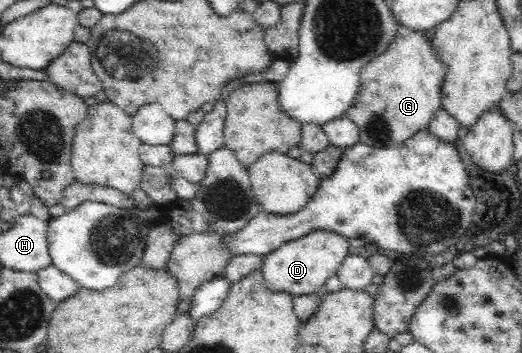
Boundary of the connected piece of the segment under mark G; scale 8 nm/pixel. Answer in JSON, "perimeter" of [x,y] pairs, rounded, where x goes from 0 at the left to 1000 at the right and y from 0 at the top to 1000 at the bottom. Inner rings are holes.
{"perimeter":[[[757,62],[759,93],[747,113],[743,133],[732,147],[713,159],[707,178],[693,195],[692,229],[676,295],[663,314],[661,329],[674,340],[688,363],[690,402],[718,419],[732,411],[768,408],[814,368],[833,317],[847,309],[845,261],[856,212],[856,187],[837,156],[826,96],[816,88],[795,88]]]}

